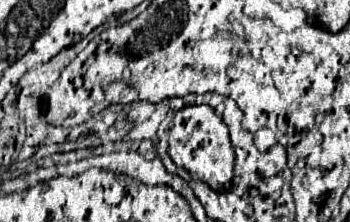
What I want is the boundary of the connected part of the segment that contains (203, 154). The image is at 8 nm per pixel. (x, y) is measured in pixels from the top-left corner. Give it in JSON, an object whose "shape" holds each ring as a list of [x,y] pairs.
{"shape":[[[190,105],[174,113],[168,129],[168,155],[176,167],[190,171],[208,187],[224,189],[234,179],[234,147],[228,139],[228,125],[206,105]]]}

